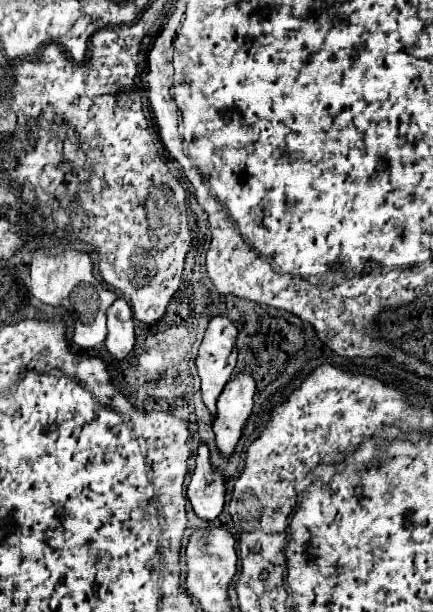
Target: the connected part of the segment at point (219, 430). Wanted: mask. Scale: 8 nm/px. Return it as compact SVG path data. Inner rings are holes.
M234 372L232 380L228 380L224 392L216 400L216 418L212 428L216 434L216 446L226 456L232 454L236 442L240 440L242 426L252 412L254 392L254 376L246 376L246 372Z

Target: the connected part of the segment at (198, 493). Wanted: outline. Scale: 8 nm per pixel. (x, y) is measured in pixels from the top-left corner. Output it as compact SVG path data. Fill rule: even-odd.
M200 444L196 468L188 486L188 500L200 518L214 522L224 508L224 494L224 476L212 466L208 444Z

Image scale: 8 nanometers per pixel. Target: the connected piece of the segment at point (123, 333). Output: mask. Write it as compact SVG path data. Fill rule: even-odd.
M116 298L108 308L108 336L104 340L108 352L122 360L134 346L134 320L132 310L124 298Z

